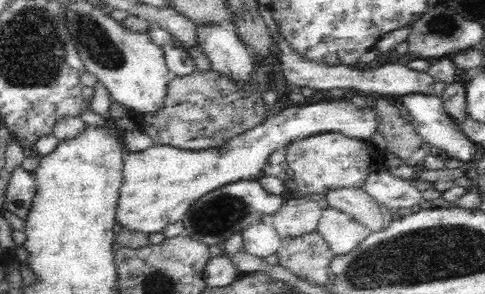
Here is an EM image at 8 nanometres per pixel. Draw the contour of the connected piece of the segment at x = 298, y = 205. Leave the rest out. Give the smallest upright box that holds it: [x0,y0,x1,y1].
[269,199,323,239]

